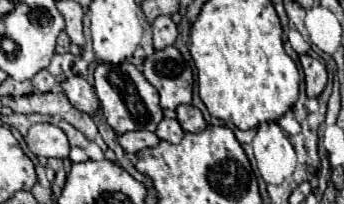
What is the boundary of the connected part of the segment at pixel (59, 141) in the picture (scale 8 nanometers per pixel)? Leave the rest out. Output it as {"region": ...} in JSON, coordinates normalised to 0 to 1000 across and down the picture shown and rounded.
{"region":[[[108,603],[84,632],[78,672],[78,721],[102,750],[102,760],[125,760],[125,770],[172,770],[189,779],[201,760],[201,691],[195,662],[148,613],[148,603]]]}

